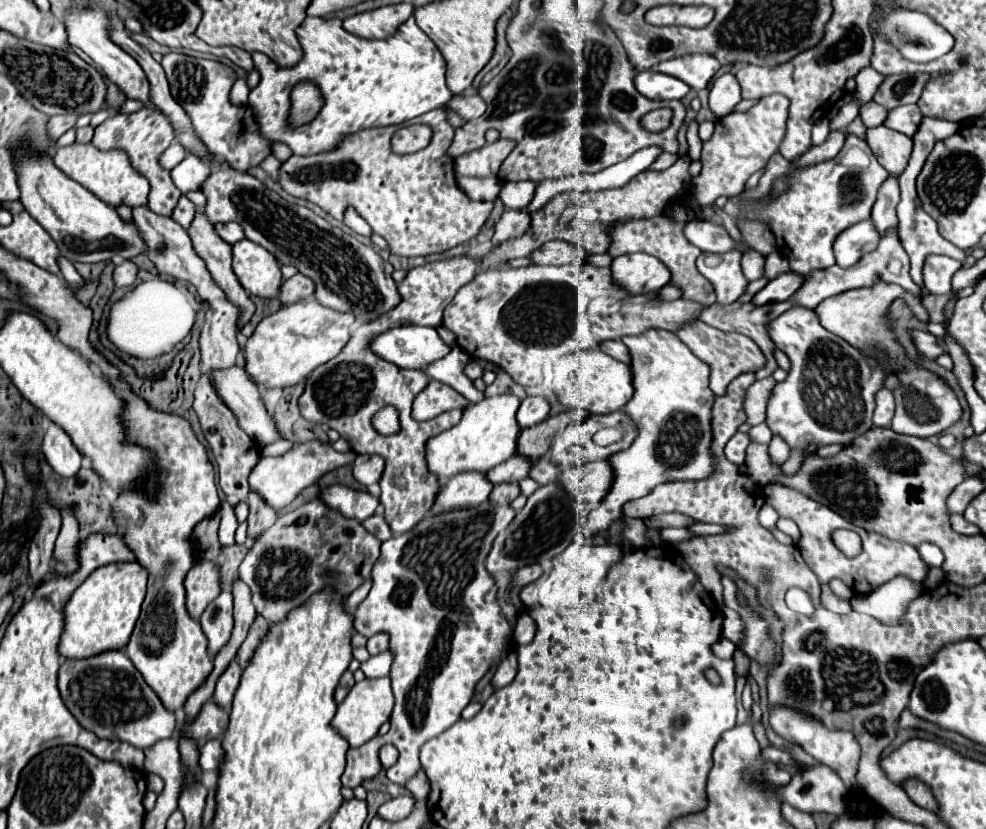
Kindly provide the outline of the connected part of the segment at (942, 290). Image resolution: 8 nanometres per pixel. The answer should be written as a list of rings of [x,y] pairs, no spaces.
[[[929,255],[923,267],[925,289],[933,295],[951,293],[951,277],[957,269],[961,269],[961,263],[957,259],[943,255]]]

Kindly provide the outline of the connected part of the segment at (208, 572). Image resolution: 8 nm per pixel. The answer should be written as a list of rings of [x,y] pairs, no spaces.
[[[197,561],[185,577],[187,589],[187,611],[193,619],[199,619],[205,607],[221,593],[219,571],[213,563]]]

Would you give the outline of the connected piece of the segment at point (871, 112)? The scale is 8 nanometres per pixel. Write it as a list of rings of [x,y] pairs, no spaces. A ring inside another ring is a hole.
[[[873,101],[865,103],[861,107],[861,111],[859,111],[859,117],[863,119],[863,123],[879,123],[879,125],[883,125],[885,115],[887,115],[887,109],[883,109],[881,105],[877,105]]]

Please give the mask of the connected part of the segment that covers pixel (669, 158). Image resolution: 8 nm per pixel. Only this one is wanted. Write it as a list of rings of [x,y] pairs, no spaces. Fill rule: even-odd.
[[[661,153],[661,155],[659,155],[659,159],[651,165],[651,169],[655,169],[655,171],[669,169],[677,159],[679,159],[679,155],[677,155],[677,153]]]

